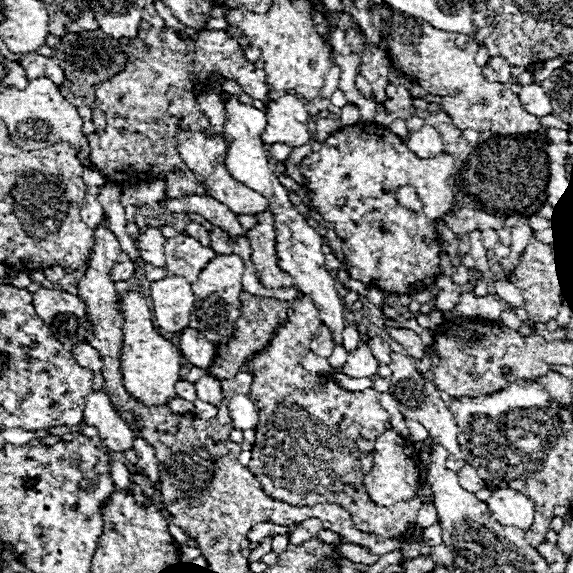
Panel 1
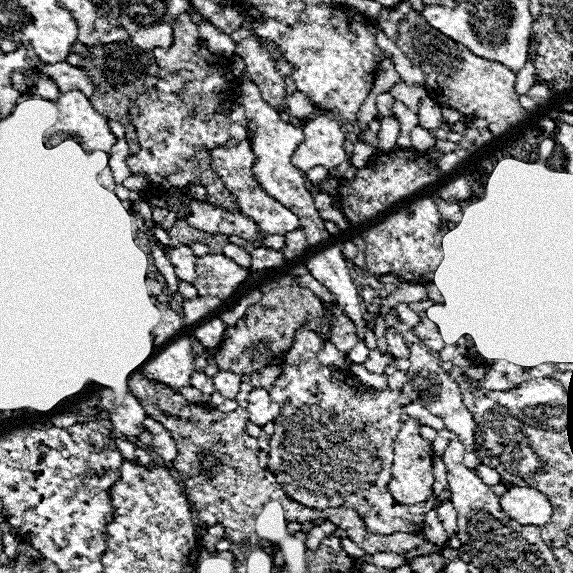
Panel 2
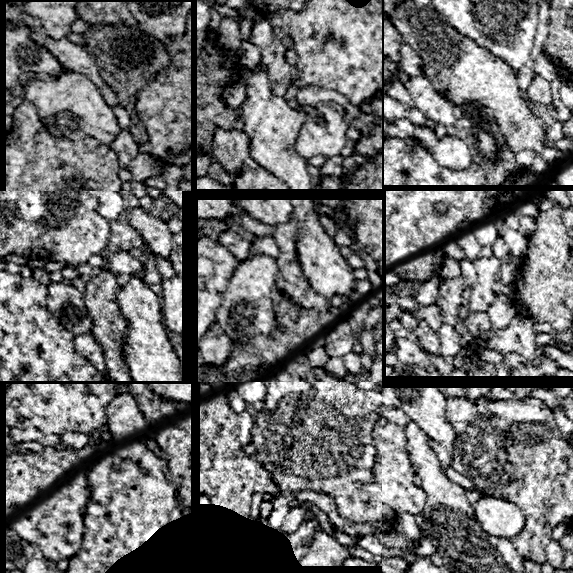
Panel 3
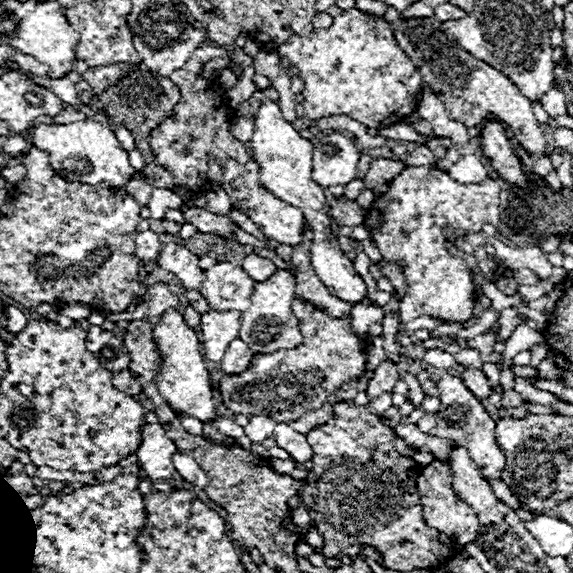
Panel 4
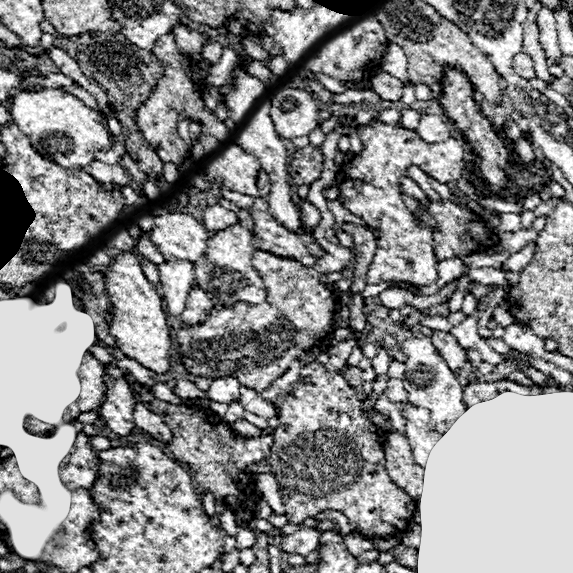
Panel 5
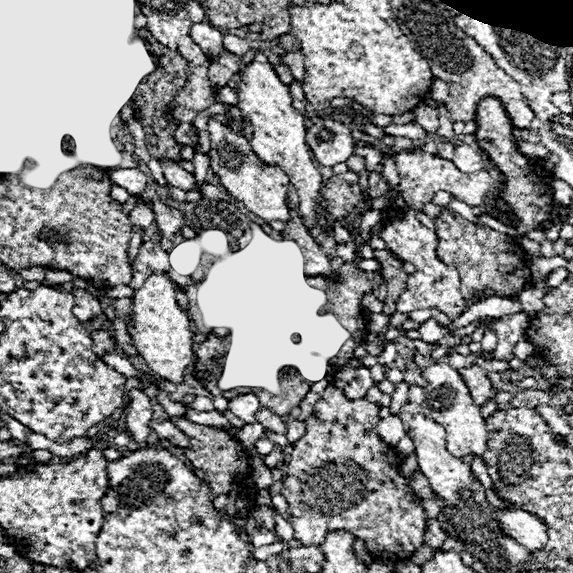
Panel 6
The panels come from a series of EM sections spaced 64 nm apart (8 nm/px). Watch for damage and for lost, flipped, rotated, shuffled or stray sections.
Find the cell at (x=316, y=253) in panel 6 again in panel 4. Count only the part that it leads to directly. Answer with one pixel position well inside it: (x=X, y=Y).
(x=309, y=286)

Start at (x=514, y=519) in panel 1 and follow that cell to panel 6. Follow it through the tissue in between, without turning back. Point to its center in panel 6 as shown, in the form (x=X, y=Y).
(x=525, y=528)

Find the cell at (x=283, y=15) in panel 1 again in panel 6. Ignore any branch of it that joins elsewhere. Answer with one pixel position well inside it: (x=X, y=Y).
(x=353, y=49)

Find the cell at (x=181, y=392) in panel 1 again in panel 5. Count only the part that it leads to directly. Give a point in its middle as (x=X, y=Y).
(x=185, y=388)

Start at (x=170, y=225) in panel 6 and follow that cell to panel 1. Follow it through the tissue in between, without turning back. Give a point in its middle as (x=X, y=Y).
(x=151, y=243)

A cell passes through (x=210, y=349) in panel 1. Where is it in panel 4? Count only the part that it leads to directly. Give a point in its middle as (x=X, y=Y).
(x=238, y=360)

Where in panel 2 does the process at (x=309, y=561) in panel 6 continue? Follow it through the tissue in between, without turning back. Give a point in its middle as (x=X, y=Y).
(x=315, y=537)

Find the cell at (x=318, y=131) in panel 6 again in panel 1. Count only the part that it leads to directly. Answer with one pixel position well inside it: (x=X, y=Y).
(x=287, y=119)

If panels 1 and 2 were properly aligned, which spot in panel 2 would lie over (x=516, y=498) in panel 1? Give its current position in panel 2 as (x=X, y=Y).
(x=535, y=500)

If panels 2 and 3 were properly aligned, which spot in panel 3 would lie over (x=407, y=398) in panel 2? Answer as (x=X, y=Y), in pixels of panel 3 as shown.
(x=389, y=404)

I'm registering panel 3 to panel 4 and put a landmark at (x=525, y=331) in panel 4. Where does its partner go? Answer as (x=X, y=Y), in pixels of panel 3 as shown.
(x=485, y=292)

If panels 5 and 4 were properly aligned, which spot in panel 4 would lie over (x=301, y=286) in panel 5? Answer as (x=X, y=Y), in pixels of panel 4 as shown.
(x=337, y=326)

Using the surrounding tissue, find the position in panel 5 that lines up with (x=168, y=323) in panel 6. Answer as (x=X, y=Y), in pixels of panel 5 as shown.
(x=139, y=302)

